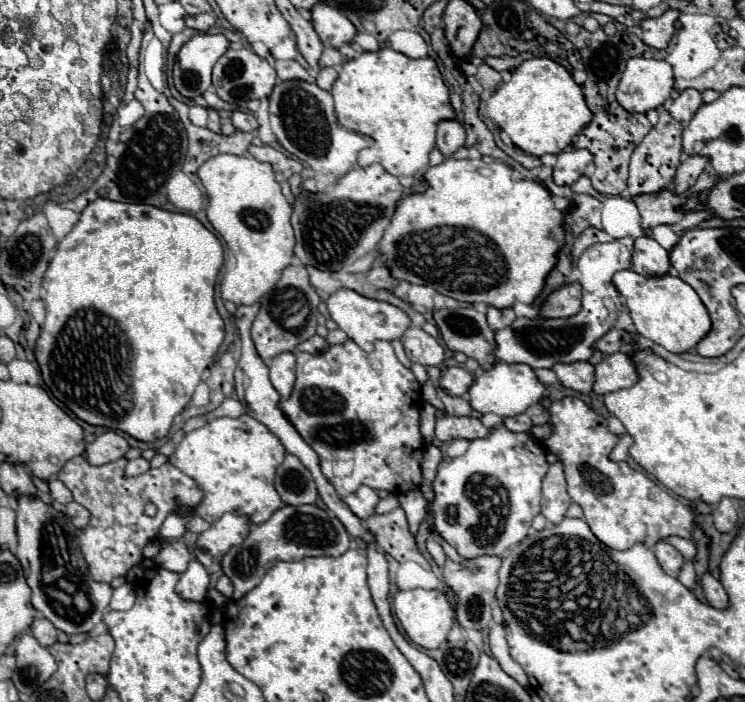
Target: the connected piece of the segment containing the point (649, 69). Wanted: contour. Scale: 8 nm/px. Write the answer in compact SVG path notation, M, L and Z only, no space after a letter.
M633 57L617 87L617 101L629 113L647 113L665 105L673 93L673 67L659 59Z

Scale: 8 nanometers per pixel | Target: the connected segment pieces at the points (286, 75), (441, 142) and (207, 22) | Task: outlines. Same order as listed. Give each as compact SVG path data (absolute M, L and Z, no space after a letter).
M273 61L273 67L277 71L277 77L287 81L287 79L311 79L311 75L297 63L297 61Z
M443 119L437 125L437 149L449 157L465 143L465 129L457 119Z
M201 13L201 15L185 15L185 25L197 31L207 31L209 27L215 25L215 17L209 13Z

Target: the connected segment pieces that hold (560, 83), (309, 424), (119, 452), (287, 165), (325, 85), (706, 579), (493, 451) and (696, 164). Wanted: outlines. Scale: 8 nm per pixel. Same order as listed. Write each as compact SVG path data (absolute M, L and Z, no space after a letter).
M535 57L529 61L523 61L513 73L511 79L507 83L503 83L487 101L487 117L499 127L503 129L511 141L523 149L529 155L541 157L545 153L561 153L565 147L569 147L573 143L573 139L589 125L589 119L593 119L593 113L589 111L587 103L585 103L585 95L581 91L581 87L573 81L571 73L555 63L549 57Z
M355 341L331 345L321 353L327 361L327 371L303 373L303 353L297 357L297 381L289 399L279 403L285 417L297 429L305 443L319 455L321 471L335 487L339 495L349 495L361 485L371 489L385 489L389 493L405 493L421 485L421 471L415 463L415 455L425 447L419 433L419 413L421 413L421 385L413 371L407 369L397 357L389 341L377 341L375 351L365 353Z
M107 431L85 447L85 459L93 465L105 465L121 459L127 453L127 449L129 445L121 435Z
M251 145L251 147L249 147L249 155L255 157L257 161L269 163L269 165L273 167L273 173L275 173L277 181L287 181L293 173L301 173L301 169L303 169L299 161L287 157L285 153L273 149L273 147L269 147L269 145L261 145L261 147Z
M323 67L323 69L319 69L319 73L317 73L317 79L315 79L315 83L321 87L321 89L331 89L331 83L337 79L337 69L335 67Z
M705 573L705 575L701 577L701 587L703 587L705 597L707 597L707 601L709 601L711 607L715 607L715 609L725 609L725 607L729 605L727 593L725 593L723 585L721 585L711 573Z
M505 425L495 427L487 439L471 441L465 455L455 457L451 463L439 467L433 481L433 531L455 547L463 559L475 559L481 555L503 557L511 547L519 545L527 537L531 521L539 513L541 481L547 473L547 467L549 463L545 461L545 449L531 433L513 433Z
M691 155L687 157L687 161L683 161L677 169L677 185L675 185L675 193L683 193L685 189L689 189L697 177L705 171L705 167L709 165L709 159L701 157L701 155Z

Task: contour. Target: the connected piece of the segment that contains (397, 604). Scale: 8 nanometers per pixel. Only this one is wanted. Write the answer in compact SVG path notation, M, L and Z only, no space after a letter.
M411 589L411 591L397 591L393 597L395 615L407 633L407 637L425 649L437 649L441 643L445 643L447 633L453 625L455 611L451 603L447 601L445 593L441 591L427 591L427 589Z

